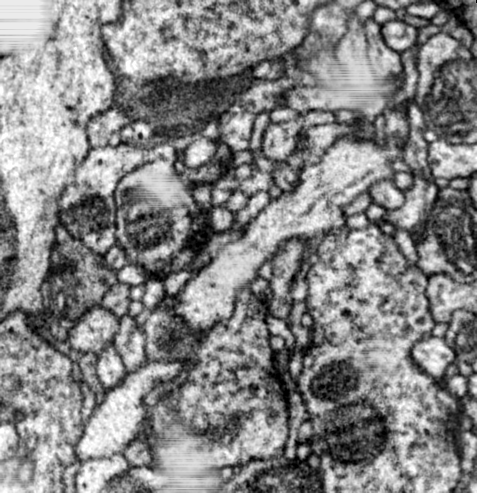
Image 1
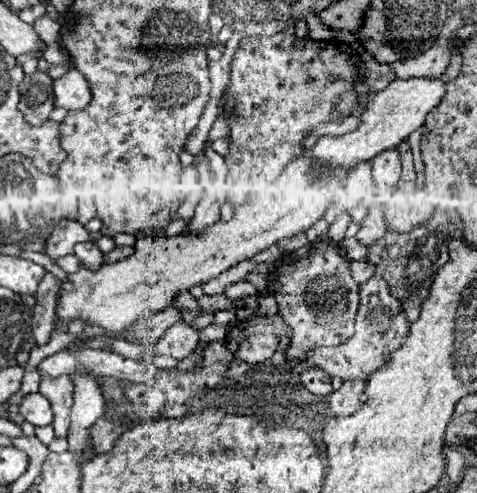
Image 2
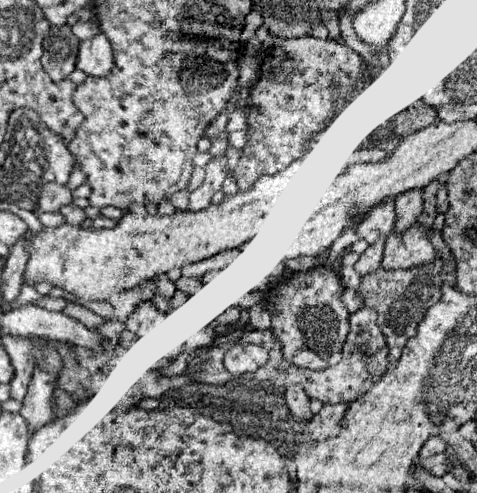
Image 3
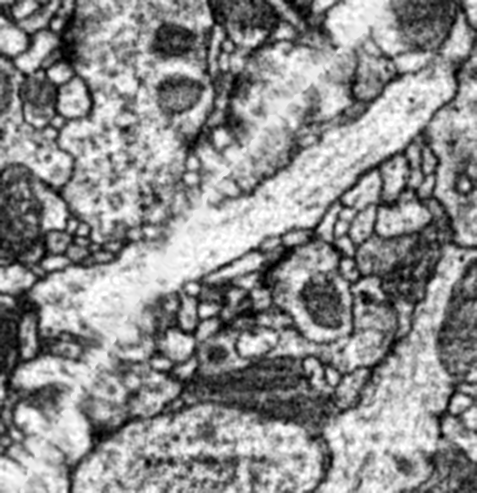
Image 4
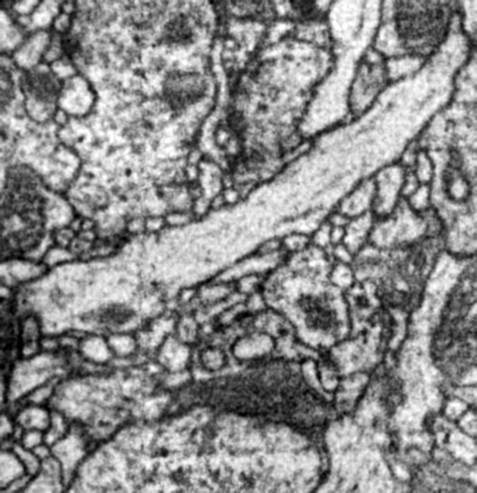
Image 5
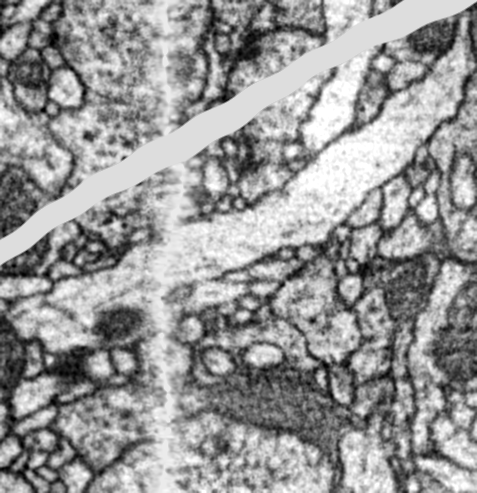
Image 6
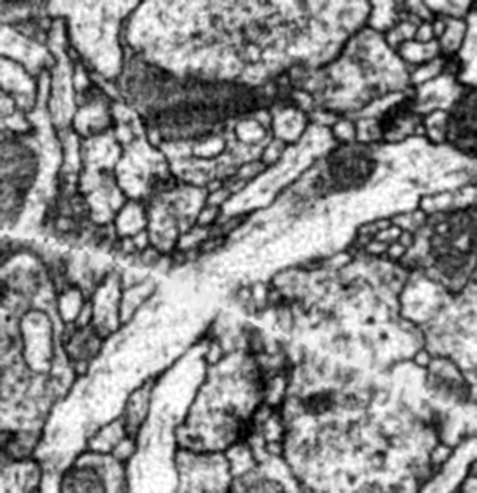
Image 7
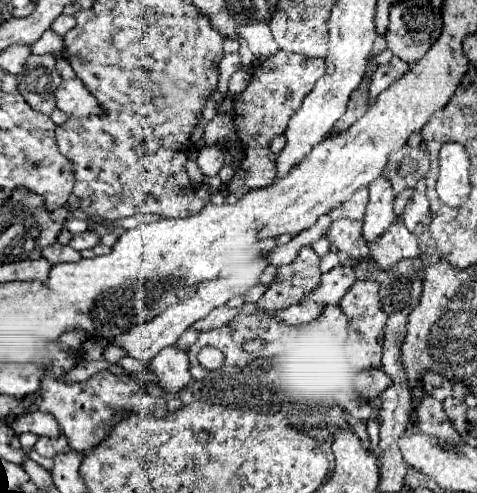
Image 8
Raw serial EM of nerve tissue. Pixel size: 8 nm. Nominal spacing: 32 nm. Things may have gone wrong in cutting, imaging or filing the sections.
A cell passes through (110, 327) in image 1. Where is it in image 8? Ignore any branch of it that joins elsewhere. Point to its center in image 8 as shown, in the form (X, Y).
(398, 245)

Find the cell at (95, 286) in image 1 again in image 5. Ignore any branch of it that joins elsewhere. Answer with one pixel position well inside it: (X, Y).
(400, 275)

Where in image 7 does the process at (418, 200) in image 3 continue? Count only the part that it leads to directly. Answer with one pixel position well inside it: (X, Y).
(106, 297)

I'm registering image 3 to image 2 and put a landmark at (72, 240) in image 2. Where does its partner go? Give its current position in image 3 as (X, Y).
(59, 201)

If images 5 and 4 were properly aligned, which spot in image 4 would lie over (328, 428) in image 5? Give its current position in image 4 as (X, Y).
(332, 423)

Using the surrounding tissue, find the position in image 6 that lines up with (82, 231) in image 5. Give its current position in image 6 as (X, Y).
(86, 246)

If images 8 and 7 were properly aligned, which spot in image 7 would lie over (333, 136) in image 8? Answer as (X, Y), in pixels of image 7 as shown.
(161, 367)

